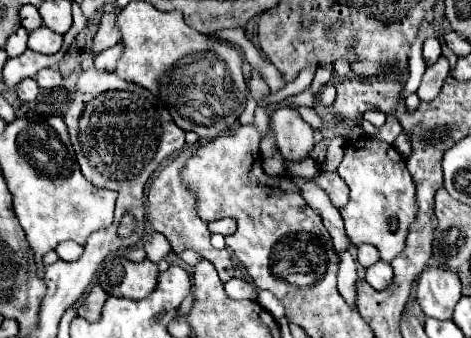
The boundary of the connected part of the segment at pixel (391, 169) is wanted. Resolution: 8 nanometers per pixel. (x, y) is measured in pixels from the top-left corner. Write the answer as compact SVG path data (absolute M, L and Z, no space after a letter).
M361 137L347 143L337 173L351 191L349 203L339 209L351 245L359 247L371 243L379 249L381 261L393 261L405 249L405 239L417 213L415 183L405 167L405 159L393 149L393 145L373 137Z

